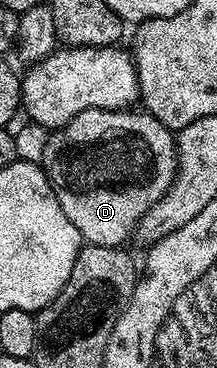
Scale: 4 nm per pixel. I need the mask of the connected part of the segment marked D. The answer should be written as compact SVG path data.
M90 108L74 116L64 128L54 129L54 131L48 135L41 167L47 174L47 180L51 183L53 191L55 191L55 197L61 206L61 210L65 214L65 218L69 218L69 222L73 222L73 226L83 236L87 244L109 246L110 248L118 248L126 245L126 240L128 239L130 241L132 239L140 218L170 190L171 183L175 180L177 161L175 158L175 136L173 135L172 129L167 128L161 122L157 122L157 118L148 116L146 111L135 111L136 110L120 110L118 112L110 112L109 110L101 110L100 108Z

